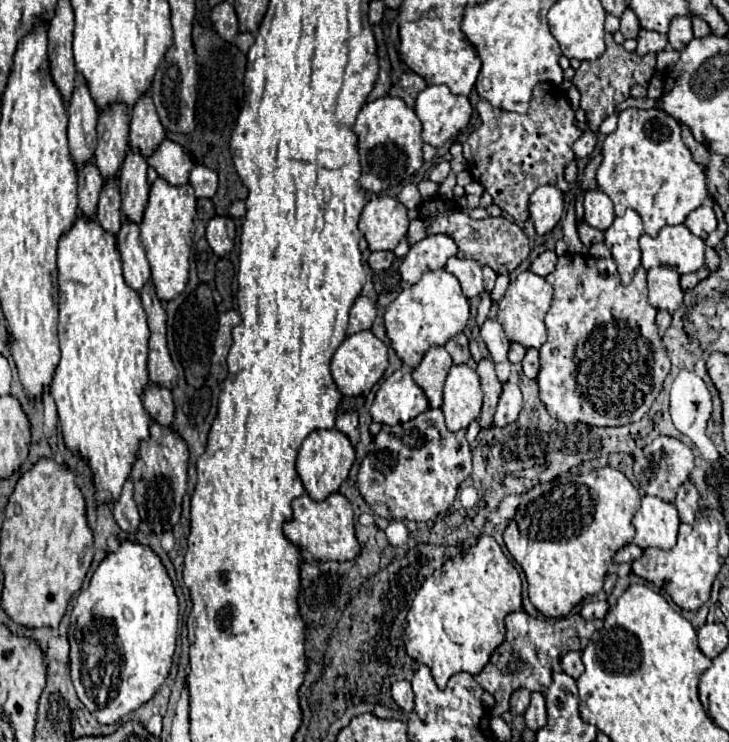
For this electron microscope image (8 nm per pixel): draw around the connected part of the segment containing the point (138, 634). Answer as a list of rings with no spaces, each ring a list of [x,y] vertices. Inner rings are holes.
[[[123,539],[119,543],[119,549],[115,553],[109,553],[99,563],[89,581],[89,587],[79,591],[69,625],[69,667],[81,703],[97,717],[101,725],[113,725],[121,721],[121,717],[141,707],[159,691],[169,675],[171,657],[175,653],[177,617],[179,599],[175,595],[175,587],[167,569],[151,547],[137,541]]]

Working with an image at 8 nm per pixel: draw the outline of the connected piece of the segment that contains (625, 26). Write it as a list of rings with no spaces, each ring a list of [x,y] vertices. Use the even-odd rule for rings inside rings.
[[[627,9],[625,13],[623,13],[623,17],[621,17],[621,33],[623,33],[623,37],[625,39],[637,39],[637,33],[639,33],[639,19],[637,19],[637,15],[631,11],[631,9]]]

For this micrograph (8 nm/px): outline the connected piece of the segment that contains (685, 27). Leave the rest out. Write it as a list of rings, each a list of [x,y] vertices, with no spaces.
[[[675,17],[671,21],[671,25],[669,25],[667,37],[669,37],[671,47],[677,49],[677,51],[681,51],[693,39],[693,29],[691,29],[689,17]]]

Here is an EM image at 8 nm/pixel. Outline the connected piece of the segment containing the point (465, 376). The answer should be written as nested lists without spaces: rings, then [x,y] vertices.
[[[453,365],[445,381],[441,405],[447,429],[467,429],[481,413],[481,403],[483,393],[477,373],[467,365]]]

